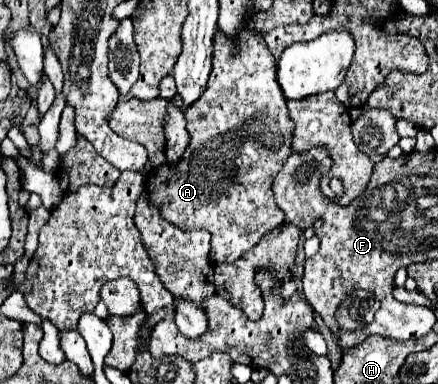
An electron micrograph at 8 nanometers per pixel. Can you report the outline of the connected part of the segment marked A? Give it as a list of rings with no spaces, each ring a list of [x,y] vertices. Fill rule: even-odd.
[[[242,27],[238,31],[238,41],[216,31],[208,85],[184,115],[190,145],[178,163],[164,163],[146,175],[146,191],[152,197],[152,205],[168,223],[182,231],[204,229],[212,235],[210,257],[214,263],[234,263],[244,251],[256,245],[264,233],[284,223],[284,211],[276,205],[270,185],[292,153],[294,123],[288,117],[284,93],[276,83],[276,59],[270,55],[260,31]]]

